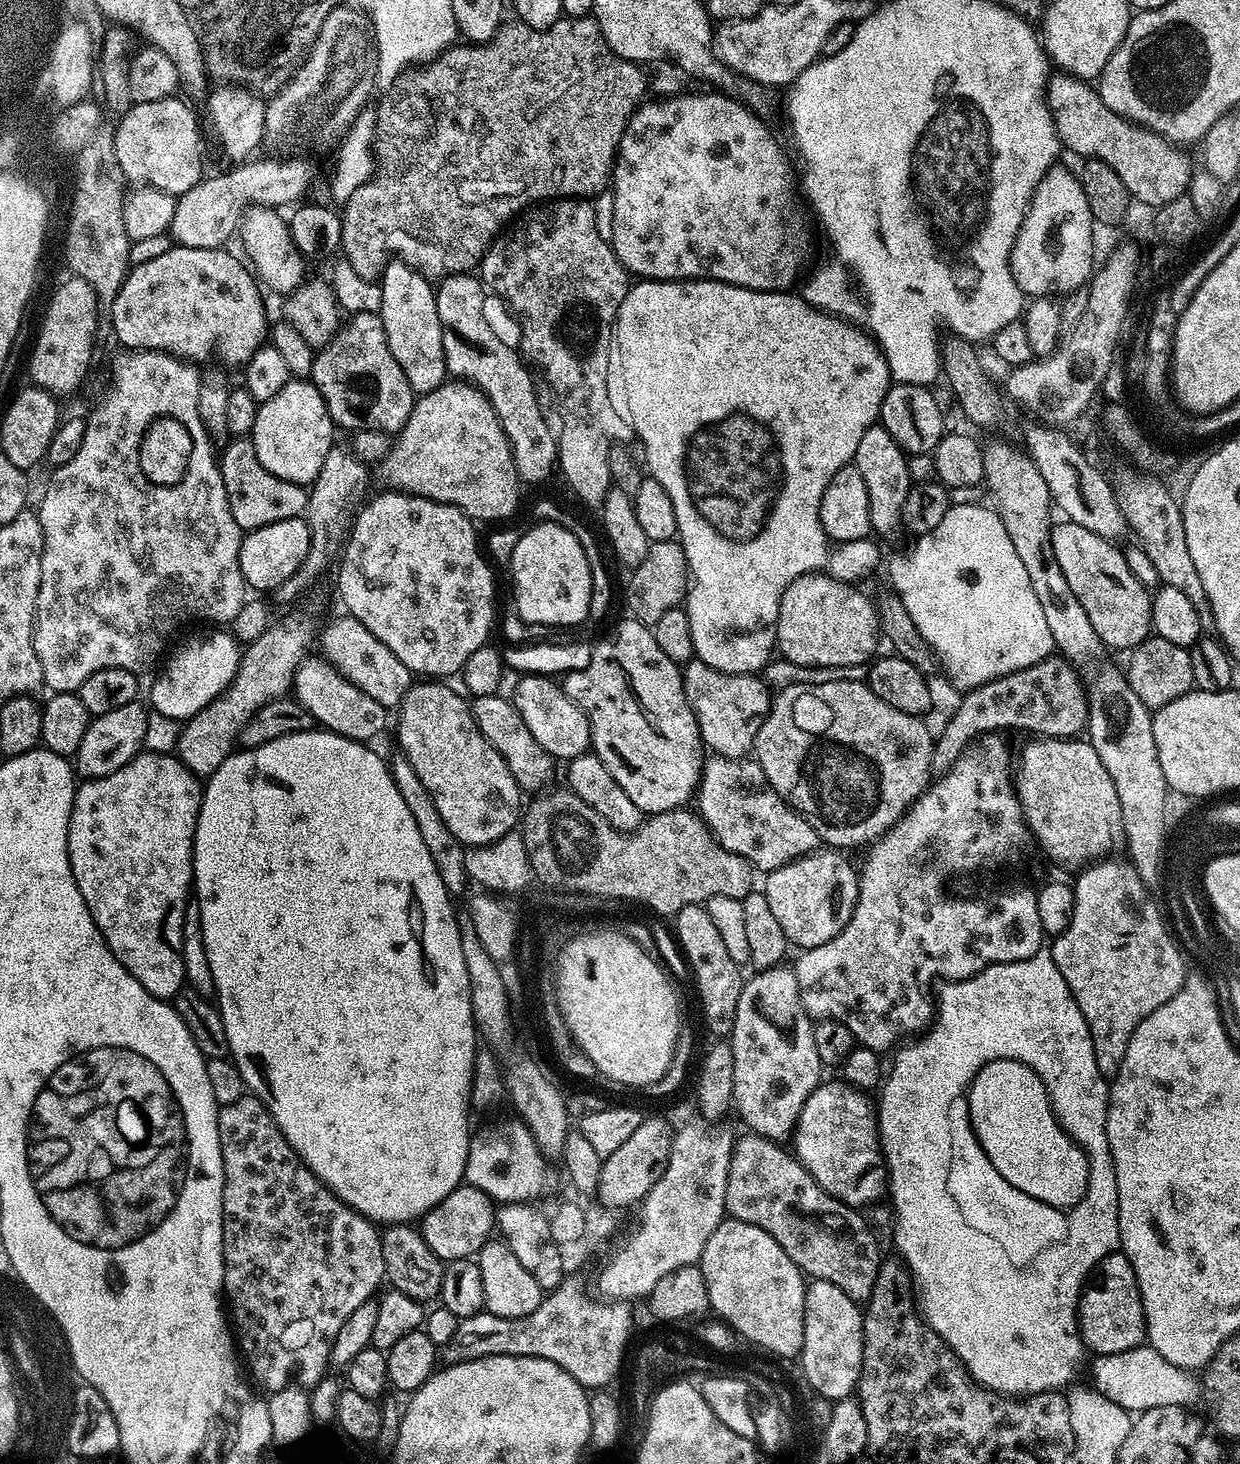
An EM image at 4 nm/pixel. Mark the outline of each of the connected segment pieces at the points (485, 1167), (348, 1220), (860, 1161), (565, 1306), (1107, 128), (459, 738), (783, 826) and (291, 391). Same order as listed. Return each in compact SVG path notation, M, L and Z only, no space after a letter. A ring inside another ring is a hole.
M518 1116L502 1118L484 1125L469 1139L465 1181L502 1204L530 1202L546 1184L546 1163L524 1121Z
M246 1094L242 1098L238 1098L238 1102L230 1102L230 1106L220 1108L218 1138L222 1146L222 1166L224 1167L224 1189L222 1190L222 1210L224 1211L223 1295L227 1299L228 1296L232 1299L230 1316L234 1321L235 1331L238 1333L239 1351L242 1353L243 1359L244 1356L248 1359L248 1368L252 1371L253 1378L265 1388L265 1393L282 1392L293 1386L300 1390L312 1390L329 1371L328 1364L330 1365L332 1360L332 1343L334 1338L338 1338L338 1330L342 1330L342 1322L346 1322L346 1318L350 1318L350 1314L354 1314L354 1310L358 1310L358 1306L362 1306L362 1302L373 1299L377 1295L376 1287L380 1283L385 1283L381 1233L373 1221L367 1220L359 1212L355 1212L349 1204L341 1202L300 1161L300 1155L286 1142L282 1130L278 1130L274 1118L268 1113L268 1107L257 1096Z
M847 1082L840 1084L821 1083L806 1098L806 1106L802 1106L802 1114L796 1123L794 1141L794 1155L805 1170L816 1179L818 1186L822 1186L835 1199L847 1204L849 1208L863 1209L863 1204L875 1205L880 1200L876 1195L876 1188L856 1188L856 1180L860 1180L860 1172L868 1168L868 1164L880 1168L882 1164L882 1149L880 1147L880 1129L878 1127L878 1112L867 1100L865 1093L859 1088L852 1087Z
M565 1279L543 1297L538 1310L529 1316L518 1318L498 1318L488 1311L482 1311L460 1322L454 1338L443 1345L442 1356L449 1365L461 1364L467 1360L481 1360L487 1356L533 1356L554 1362L566 1370L586 1390L604 1390L608 1383L620 1372L620 1363L624 1360L624 1351L628 1348L628 1335L632 1332L632 1312L624 1302L609 1302L607 1299L591 1300L574 1279Z
M1056 74L1048 82L1048 109L1052 115L1052 121L1056 127L1056 133L1061 145L1068 148L1079 158L1095 158L1106 162L1118 178L1126 186L1129 197L1140 204L1149 204L1152 210L1158 209L1166 202L1174 202L1174 198L1185 195L1188 191L1188 183L1192 181L1194 165L1188 161L1188 156L1183 147L1177 146L1165 136L1159 136L1144 128L1141 124L1134 124L1124 116L1114 114L1110 106L1102 102L1099 91L1091 83L1079 78L1073 78L1067 74Z
M416 682L409 688L398 709L400 750L418 778L422 778L422 786L426 786L434 798L434 806L438 806L438 814L442 814L442 822L450 826L454 838L458 838L465 846L493 844L517 827L522 816L522 789L516 785L514 774L510 774L502 754L498 754L498 750L477 726L469 701L459 691L456 693L444 684L447 683Z
M713 755L705 759L704 770L700 779L698 789L698 800L700 796L699 815L708 828L711 829L716 840L724 848L742 858L746 858L753 869L767 874L778 870L782 866L800 859L801 856L809 856L811 852L821 847L822 841L814 826L806 822L800 813L796 812L779 794L768 784L768 779L760 765L752 758L741 758L729 760L726 756Z
M292 378L286 386L282 386L282 390L278 390L278 394L274 394L274 398L257 407L250 439L258 454L258 462L262 462L262 466L266 466L270 474L295 484L308 486L318 478L318 470L322 470L322 462L326 462L326 454L334 447L332 431L334 431L332 415L328 413L326 402L315 384L311 379Z

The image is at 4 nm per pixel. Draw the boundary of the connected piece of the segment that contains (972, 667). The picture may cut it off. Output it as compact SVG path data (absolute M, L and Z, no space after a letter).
M952 504L942 522L915 541L916 549L909 556L896 556L888 564L891 591L910 610L918 634L922 634L928 647L939 657L942 672L944 668L949 682L959 690L977 688L1026 666L1034 666L1054 652L1046 614L1042 614L1042 605L1014 550L1014 542L1010 542L1010 534L1006 534L1006 526L1002 526L995 514L984 516L982 509L980 504Z

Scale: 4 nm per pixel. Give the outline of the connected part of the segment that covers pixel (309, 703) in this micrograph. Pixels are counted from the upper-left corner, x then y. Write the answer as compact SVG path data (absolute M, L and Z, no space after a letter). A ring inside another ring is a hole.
M323 658L305 659L296 672L294 685L295 699L311 714L313 721L321 729L336 732L347 740L359 740L361 742L372 742L372 739L388 724L389 709L374 702L370 694L358 690L348 679L343 676L337 668L333 668Z

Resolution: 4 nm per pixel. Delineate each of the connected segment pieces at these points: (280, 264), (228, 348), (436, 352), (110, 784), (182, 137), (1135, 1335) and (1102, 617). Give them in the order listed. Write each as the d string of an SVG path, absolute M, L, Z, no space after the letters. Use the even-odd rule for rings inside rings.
M249 207L241 219L238 240L244 243L245 253L243 252L243 255L246 257L247 263L254 269L259 283L265 289L273 288L276 292L287 294L304 283L306 279L306 273L304 273L306 260L294 246L289 221L285 217L283 220L279 216L280 214L274 208Z
M171 247L142 261L137 268L135 265L124 277L112 308L121 345L128 350L166 352L185 362L208 360L213 356L224 364L247 364L258 349L265 347L270 336L270 321L264 313L264 300L260 297L262 288L257 277L239 255L231 256L223 247Z
M390 262L384 267L378 284L382 296L379 314L386 326L386 338L392 357L396 359L398 366L402 366L402 374L406 374L406 382L410 382L413 393L433 392L446 380L444 367L446 326L438 314L433 285L428 277L415 272L409 264L399 262Z
M141 751L133 760L126 762L114 774L88 778L76 789L76 797L72 803L70 814L70 826L68 827L68 857L70 858L70 870L74 874L74 882L78 890L82 890L82 898L102 934L102 938L110 946L114 958L126 966L126 970L151 996L168 1002L171 1001L176 992L185 987L186 977L183 962L183 924L184 911L190 899L190 893L194 888L192 879L192 843L196 837L196 819L200 813L200 797L202 795L201 781L195 776L183 762L179 755L166 752Z
M175 95L162 98L160 101L133 103L132 109L119 117L115 125L116 150L118 162L129 181L137 180L140 186L157 188L160 192L169 192L171 196L180 197L199 184L204 172L204 140L200 137L200 124L192 113L192 108Z
M1110 1252L1096 1264L1080 1294L1078 1323L1085 1349L1089 1353L1096 1352L1097 1357L1125 1352L1145 1343L1144 1307L1138 1278L1134 1274L1134 1266L1130 1266L1130 1258L1126 1258L1123 1252Z
M1071 522L1057 523L1052 529L1054 558L1074 590L1074 598L1082 602L1090 626L1098 634L1105 648L1115 650L1137 648L1152 632L1152 596L1149 589L1131 572L1123 551L1111 540L1094 534Z

